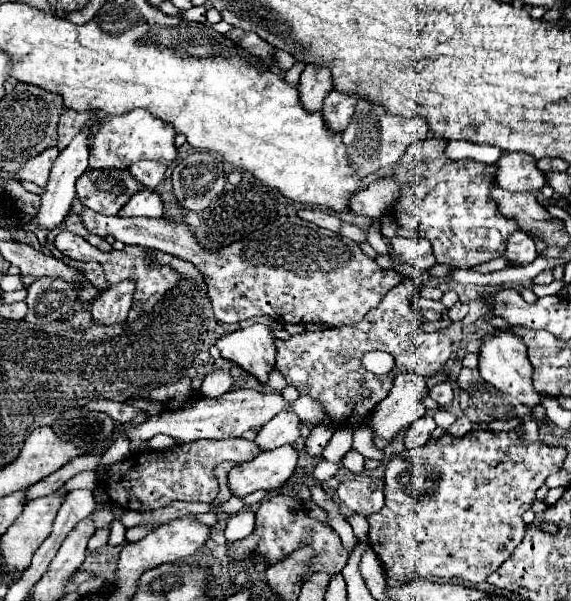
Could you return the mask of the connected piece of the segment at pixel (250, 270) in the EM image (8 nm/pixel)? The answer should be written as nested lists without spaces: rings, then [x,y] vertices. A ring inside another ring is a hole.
[[[83,208],[79,216],[87,230],[101,238],[113,236],[123,244],[161,250],[191,262],[205,278],[215,318],[227,324],[253,316],[271,316],[281,324],[355,324],[403,280],[397,270],[379,268],[373,258],[363,254],[357,242],[297,216],[283,216],[217,252],[201,250],[201,242],[193,238],[193,230],[183,222],[103,216],[89,208]]]

